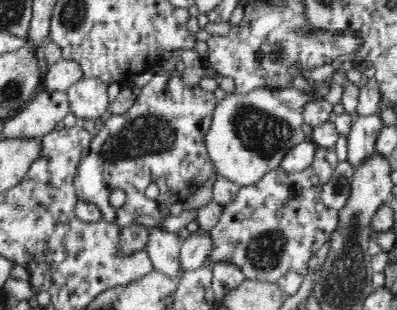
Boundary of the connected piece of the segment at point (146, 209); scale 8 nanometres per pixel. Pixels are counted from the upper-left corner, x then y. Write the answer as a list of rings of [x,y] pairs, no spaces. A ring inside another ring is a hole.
[[[173,69],[166,73],[154,73],[154,76],[141,88],[133,107],[125,112],[127,125],[125,129],[102,128],[86,150],[79,162],[77,176],[75,177],[75,192],[77,198],[95,203],[101,208],[103,218],[109,224],[116,224],[120,228],[131,223],[136,223],[137,217],[149,215],[155,220],[163,221],[170,215],[170,207],[174,203],[185,203],[189,195],[193,195],[197,189],[201,189],[213,173],[216,167],[209,157],[205,136],[211,125],[212,113],[215,109],[215,95],[205,91],[199,84],[192,87],[186,86],[181,78],[181,73]],[[149,185],[157,185],[159,194],[156,199],[145,196],[145,190]],[[123,191],[125,203],[115,209],[109,203],[111,193]]]

